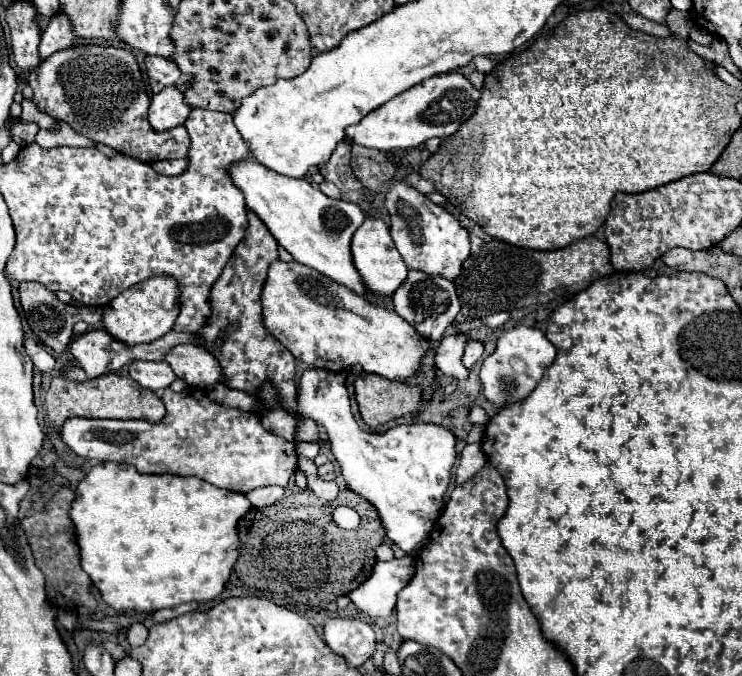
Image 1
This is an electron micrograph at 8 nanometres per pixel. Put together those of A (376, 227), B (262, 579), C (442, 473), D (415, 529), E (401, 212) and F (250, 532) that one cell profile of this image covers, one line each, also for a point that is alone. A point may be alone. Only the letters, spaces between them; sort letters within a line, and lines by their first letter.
A
B F
C D
E

